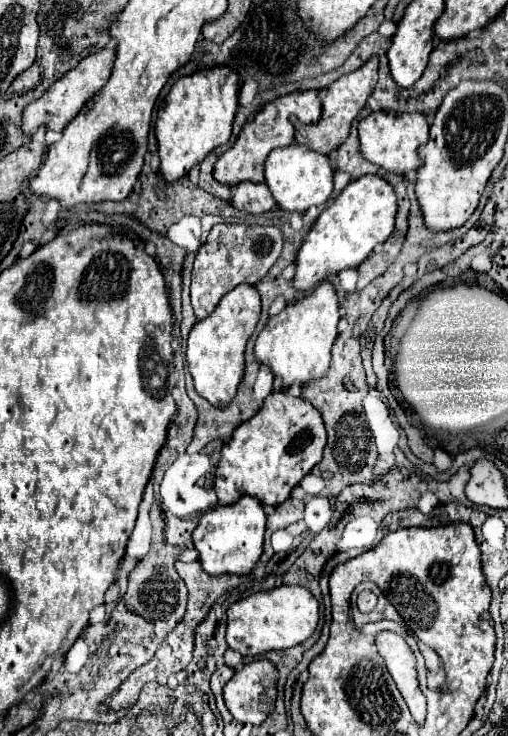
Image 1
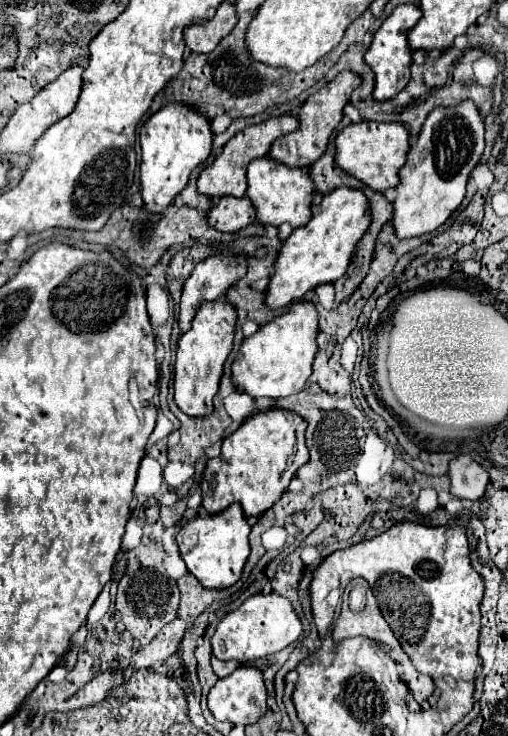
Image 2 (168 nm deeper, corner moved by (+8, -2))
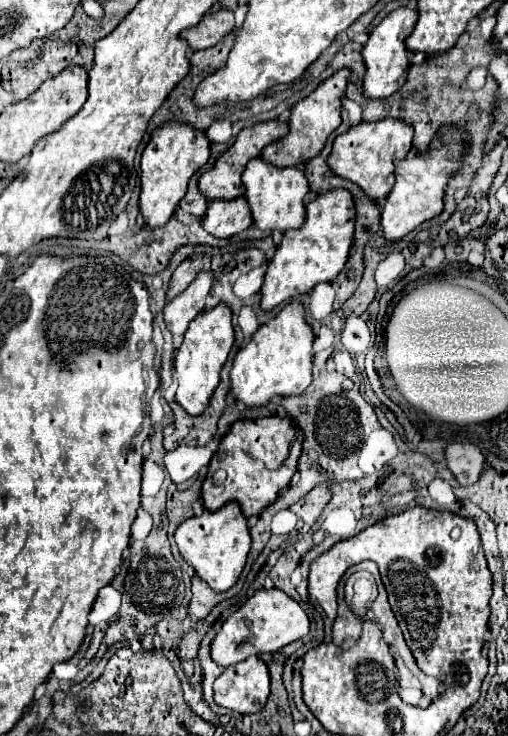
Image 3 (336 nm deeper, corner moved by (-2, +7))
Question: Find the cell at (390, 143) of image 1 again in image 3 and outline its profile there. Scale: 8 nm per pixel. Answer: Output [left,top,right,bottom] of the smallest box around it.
[327,118,413,200]

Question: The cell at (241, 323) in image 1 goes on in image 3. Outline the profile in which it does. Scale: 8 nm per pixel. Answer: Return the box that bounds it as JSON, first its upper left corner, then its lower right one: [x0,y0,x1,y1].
[173,304,235,416]

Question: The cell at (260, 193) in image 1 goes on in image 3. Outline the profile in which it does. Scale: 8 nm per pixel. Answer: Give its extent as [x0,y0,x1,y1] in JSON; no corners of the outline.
[203,196,251,238]

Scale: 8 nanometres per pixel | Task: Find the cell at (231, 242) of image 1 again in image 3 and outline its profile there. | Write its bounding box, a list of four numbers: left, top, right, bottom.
[163,272,213,334]

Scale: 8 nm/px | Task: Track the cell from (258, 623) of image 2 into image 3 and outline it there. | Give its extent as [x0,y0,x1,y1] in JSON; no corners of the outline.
[211,588,309,668]

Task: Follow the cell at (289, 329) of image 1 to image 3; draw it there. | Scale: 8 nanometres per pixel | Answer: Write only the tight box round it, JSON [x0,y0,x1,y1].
[229,300,313,408]

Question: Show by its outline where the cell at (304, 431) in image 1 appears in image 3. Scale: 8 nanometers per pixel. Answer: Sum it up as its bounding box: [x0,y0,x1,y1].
[201,416,301,518]

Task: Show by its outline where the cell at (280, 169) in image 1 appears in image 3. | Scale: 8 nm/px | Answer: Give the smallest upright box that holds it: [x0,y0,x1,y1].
[243,158,309,230]

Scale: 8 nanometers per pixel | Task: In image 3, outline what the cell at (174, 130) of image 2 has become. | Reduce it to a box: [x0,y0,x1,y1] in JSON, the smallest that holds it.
[139,124,209,228]

